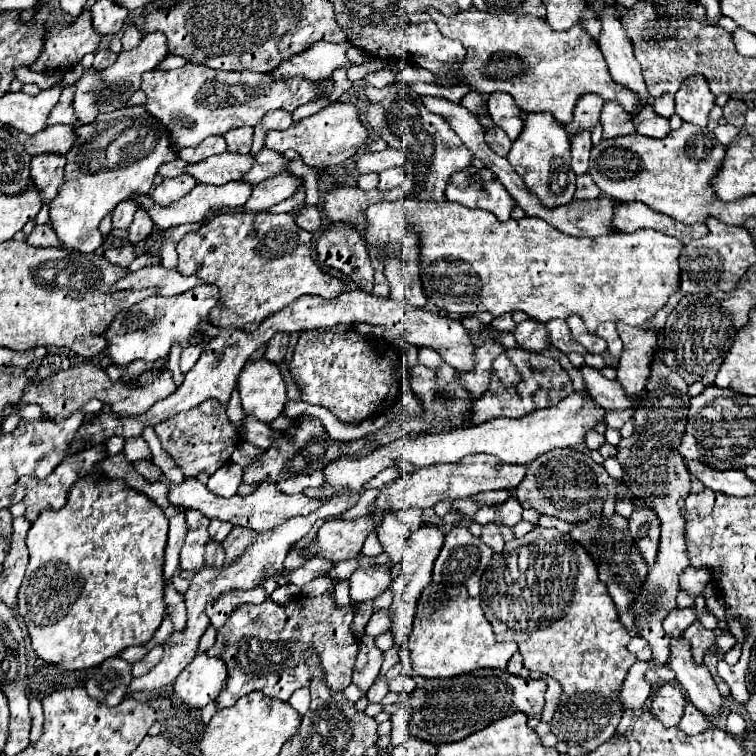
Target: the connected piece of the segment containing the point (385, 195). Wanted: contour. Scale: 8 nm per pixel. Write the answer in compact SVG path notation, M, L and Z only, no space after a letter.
M332 187L324 195L324 213L330 221L346 221L354 227L366 229L366 219L364 211L378 201L396 201L402 197L404 191L402 187L392 187L388 191L372 189L372 191L362 191L358 187Z

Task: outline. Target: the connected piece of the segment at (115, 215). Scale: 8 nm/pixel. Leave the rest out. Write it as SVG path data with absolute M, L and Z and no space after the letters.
M130 199L120 203L120 207L116 207L116 211L112 211L112 227L114 229L128 229L136 209L138 209L138 205L132 203Z

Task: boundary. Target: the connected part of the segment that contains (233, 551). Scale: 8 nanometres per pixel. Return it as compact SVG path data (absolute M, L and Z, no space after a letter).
M234 527L232 533L228 535L228 539L222 541L222 547L226 553L224 565L228 567L230 563L234 563L254 541L256 541L256 531L244 529L244 527Z

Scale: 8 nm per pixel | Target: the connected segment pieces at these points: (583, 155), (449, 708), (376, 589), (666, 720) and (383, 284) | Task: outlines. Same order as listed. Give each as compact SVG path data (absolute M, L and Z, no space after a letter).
M580 131L580 135L572 135L570 145L572 145L572 169L576 175L582 175L588 169L588 157L590 157L590 149L592 149L590 133Z
M478 669L450 679L426 679L422 687L416 687L408 695L412 707L410 735L434 745L454 743L488 727L492 721L518 711L528 717L540 715L544 707L544 693L546 683L542 679L520 679L496 669Z
M382 565L356 569L350 575L348 583L350 583L352 601L362 603L362 601L368 601L368 599L376 599L378 595L382 595L388 589L390 571L388 571L388 567L382 567Z
M662 685L658 689L658 693L654 695L650 709L656 715L656 719L660 719L666 727L674 727L682 719L686 703L688 703L688 699L686 699L684 691L680 691L674 685Z
M378 269L378 271L376 271L376 281L374 281L374 293L376 293L378 297L384 297L384 299L392 297L392 295L390 295L390 285L388 285L388 279L384 277L382 269Z

